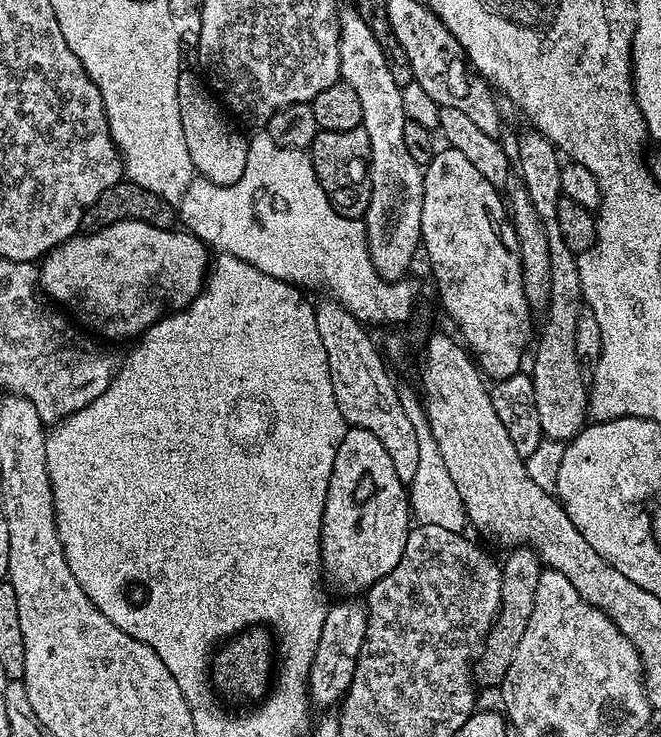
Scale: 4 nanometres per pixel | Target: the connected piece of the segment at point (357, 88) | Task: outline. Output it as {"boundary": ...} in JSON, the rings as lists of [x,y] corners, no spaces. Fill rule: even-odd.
{"boundary":[[[348,6],[345,7],[346,10],[344,12],[341,11],[339,13],[338,19],[340,21],[340,75],[343,79],[347,80],[350,86],[354,86],[354,91],[358,93],[358,99],[362,102],[362,118],[364,119],[364,123],[362,127],[366,130],[366,134],[370,134],[370,150],[372,151],[372,193],[370,194],[370,206],[368,207],[368,213],[364,215],[362,218],[364,221],[364,229],[366,230],[366,238],[368,239],[368,249],[370,250],[370,254],[372,255],[372,261],[374,262],[374,266],[378,270],[378,274],[382,277],[383,280],[390,280],[390,281],[398,281],[405,279],[409,274],[408,267],[412,264],[412,259],[415,258],[416,252],[418,256],[418,249],[421,247],[422,241],[420,239],[420,227],[422,226],[422,194],[424,193],[424,168],[418,162],[414,162],[414,158],[410,158],[410,150],[406,150],[406,138],[404,137],[404,125],[406,123],[406,117],[403,112],[403,100],[402,100],[402,92],[401,88],[394,82],[394,77],[390,75],[390,66],[386,66],[386,58],[384,57],[384,48],[376,41],[376,35],[372,32],[372,28],[368,25],[367,20],[363,20],[360,17],[360,13],[356,11],[355,8]]]}

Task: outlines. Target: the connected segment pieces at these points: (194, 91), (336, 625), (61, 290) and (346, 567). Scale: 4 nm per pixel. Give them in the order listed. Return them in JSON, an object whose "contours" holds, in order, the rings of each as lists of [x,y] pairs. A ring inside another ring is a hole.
{"contours":[[[[188,70],[181,71],[178,78],[178,106],[182,130],[186,134],[186,146],[190,146],[193,169],[212,184],[238,182],[238,178],[242,178],[242,170],[246,170],[248,140],[235,128],[237,125],[229,119],[225,109],[214,99],[209,85],[202,80],[200,84],[199,78]]],[[[340,598],[337,604],[329,603],[328,613],[322,622],[322,635],[318,637],[318,650],[314,650],[314,662],[308,675],[308,695],[315,707],[316,704],[320,708],[339,705],[347,696],[367,629],[368,605],[363,599]]],[[[123,220],[97,232],[77,234],[43,257],[38,268],[39,287],[49,301],[57,300],[52,301],[57,305],[76,304],[75,319],[97,337],[109,336],[112,340],[139,337],[153,325],[160,324],[166,314],[187,308],[188,303],[204,290],[204,282],[210,271],[209,249],[191,232],[176,231],[137,220]]],[[[349,427],[342,438],[342,446],[338,446],[338,454],[334,454],[334,466],[328,473],[328,493],[320,527],[320,563],[327,583],[329,580],[340,594],[360,594],[390,574],[390,570],[398,566],[402,550],[406,550],[406,538],[410,531],[408,520],[410,496],[406,485],[394,471],[390,454],[380,451],[378,438],[374,438],[370,430]]]]}

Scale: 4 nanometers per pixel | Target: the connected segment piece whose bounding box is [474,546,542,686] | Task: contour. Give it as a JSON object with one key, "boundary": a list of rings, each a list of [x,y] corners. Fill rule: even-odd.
{"boundary":[[[516,546],[509,552],[512,553],[502,560],[500,570],[500,613],[496,615],[490,631],[483,637],[482,647],[474,660],[474,680],[480,686],[496,686],[504,679],[506,670],[510,670],[510,662],[514,662],[514,650],[518,650],[518,642],[522,642],[522,634],[526,634],[530,614],[534,611],[534,593],[538,591],[538,578],[542,571],[540,555],[527,546]]]}

